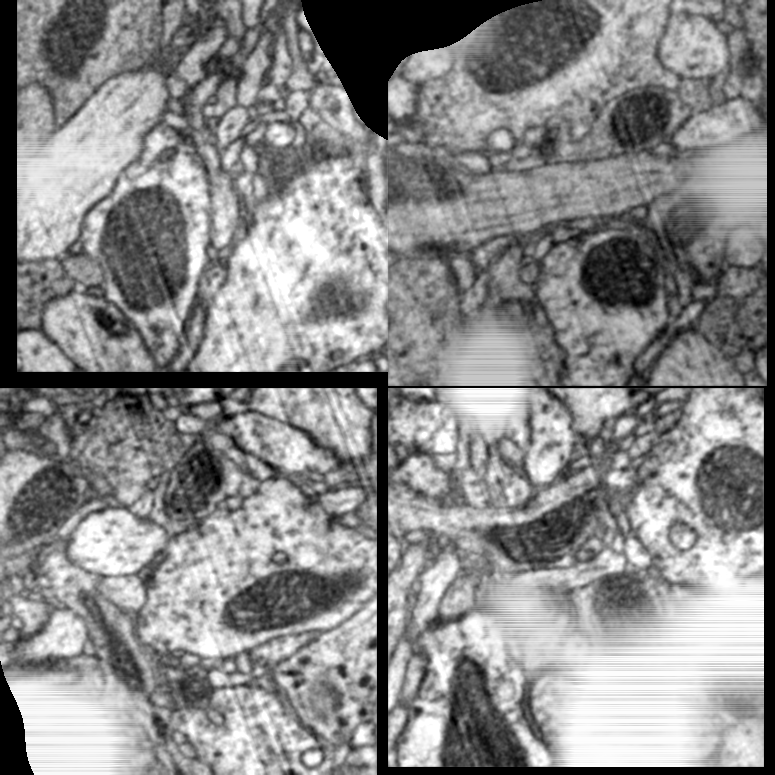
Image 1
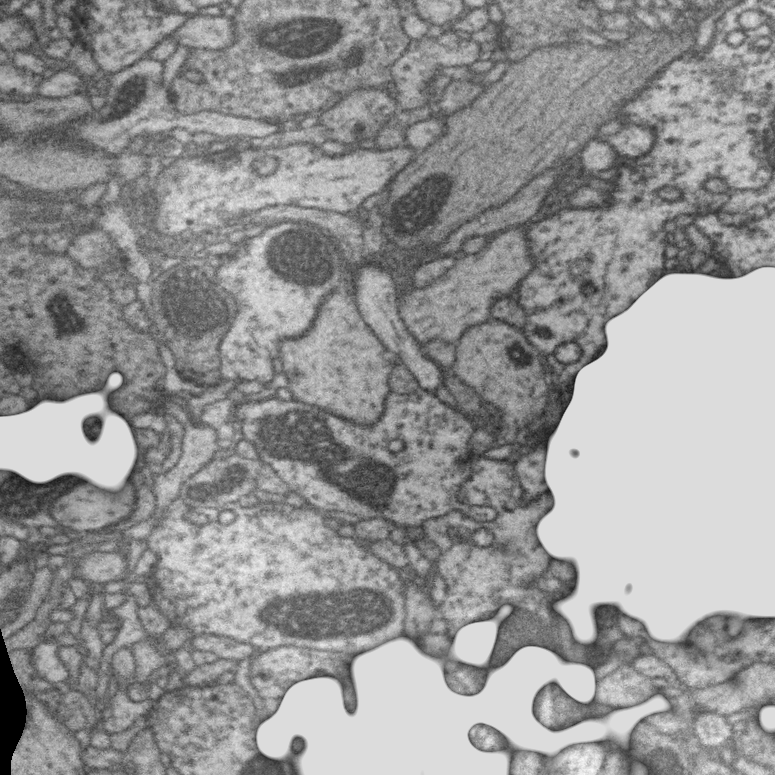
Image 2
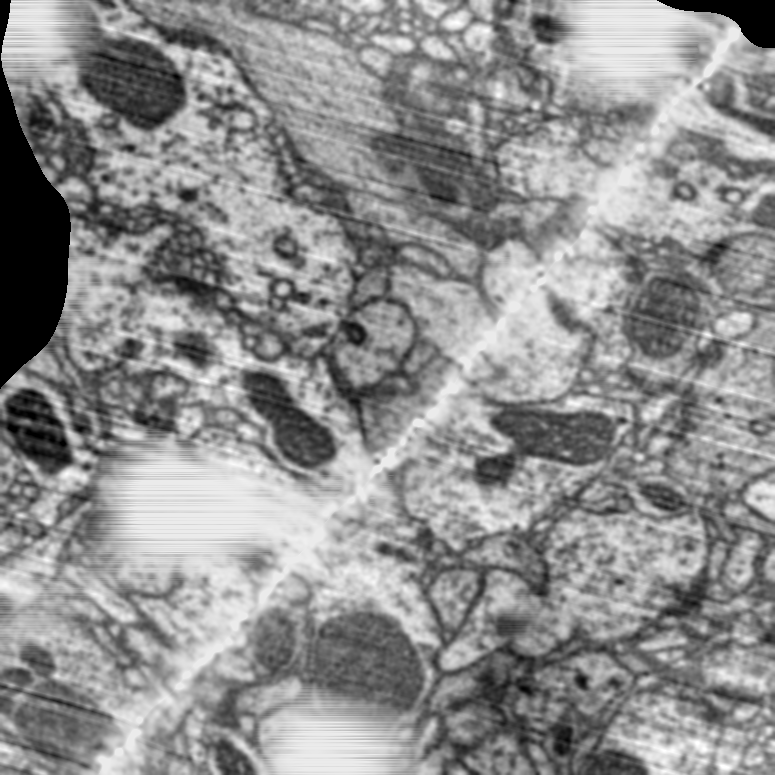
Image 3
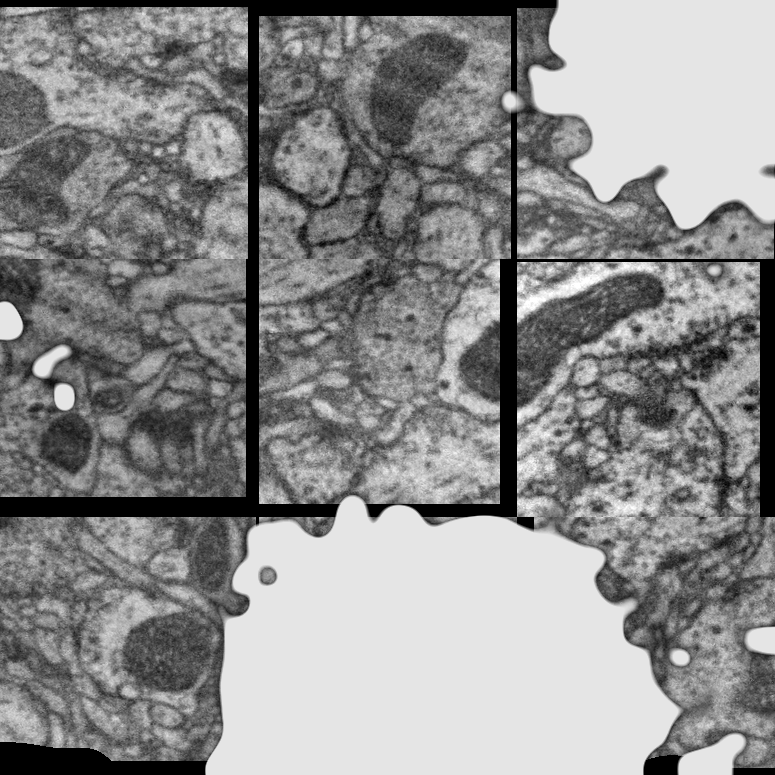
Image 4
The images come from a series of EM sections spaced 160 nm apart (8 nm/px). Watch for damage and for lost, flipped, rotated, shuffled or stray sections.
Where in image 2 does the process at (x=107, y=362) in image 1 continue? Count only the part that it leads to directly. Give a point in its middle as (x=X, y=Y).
(x=493, y=358)

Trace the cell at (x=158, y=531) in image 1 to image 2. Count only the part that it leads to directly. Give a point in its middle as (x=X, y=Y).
(x=95, y=504)

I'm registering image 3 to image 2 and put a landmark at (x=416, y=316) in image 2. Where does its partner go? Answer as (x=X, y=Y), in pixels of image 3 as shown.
(x=454, y=308)

